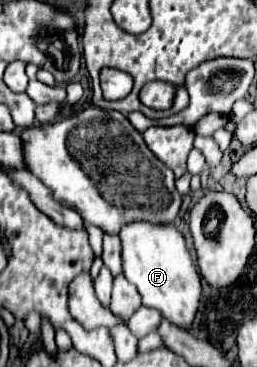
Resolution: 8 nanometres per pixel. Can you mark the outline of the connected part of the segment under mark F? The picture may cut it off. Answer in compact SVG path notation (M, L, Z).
M128 222L120 228L118 236L122 242L124 276L138 288L142 304L160 310L168 322L188 328L194 320L196 308L200 306L202 286L184 236L178 232L178 228L174 224Z

